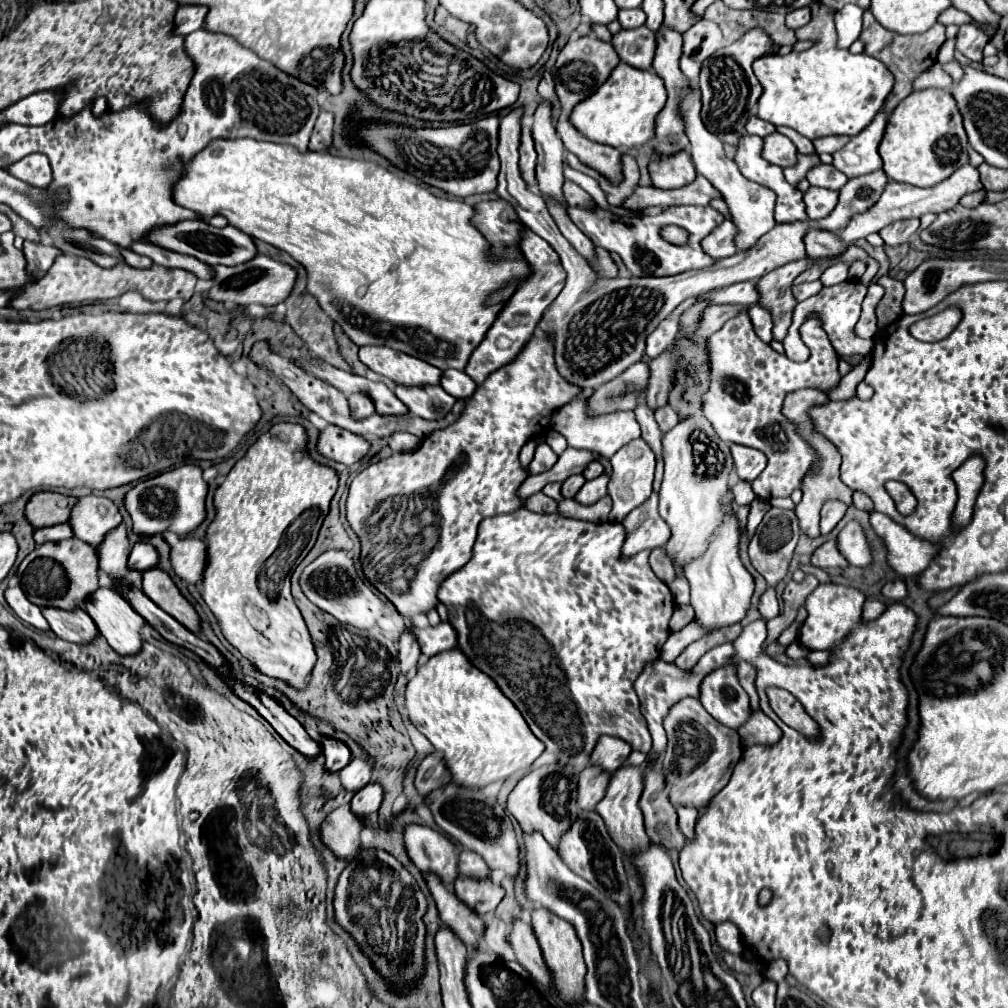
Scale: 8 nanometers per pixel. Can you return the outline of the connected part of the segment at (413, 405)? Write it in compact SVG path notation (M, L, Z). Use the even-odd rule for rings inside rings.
M396 385L394 393L410 409L410 415L422 419L446 417L456 403L456 399L448 395L442 387L430 387L430 385L420 389L404 389L402 385Z

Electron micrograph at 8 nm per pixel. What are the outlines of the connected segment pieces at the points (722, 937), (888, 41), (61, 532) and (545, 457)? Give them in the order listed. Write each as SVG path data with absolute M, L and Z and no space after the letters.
M722 921L716 925L716 941L722 949L734 953L734 955L744 955L744 939L738 931L738 927L730 921Z
M864 11L864 29L860 39L866 43L866 47L872 53L882 53L894 43L894 33L884 29L870 11Z
M68 523L64 525L54 525L54 527L44 527L44 529L36 529L34 539L38 545L42 543L58 543L64 539L74 539L74 531Z
M538 443L536 447L536 453L534 453L534 461L530 465L530 473L536 475L536 473L542 473L542 471L548 471L554 463L558 461L558 455L552 453L552 449L548 447L548 443Z

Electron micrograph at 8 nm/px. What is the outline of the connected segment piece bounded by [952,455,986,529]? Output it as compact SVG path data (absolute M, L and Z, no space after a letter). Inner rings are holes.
M972 455L952 473L954 483L958 485L958 505L954 511L954 523L958 529L970 521L978 489L984 485L984 463L982 455Z

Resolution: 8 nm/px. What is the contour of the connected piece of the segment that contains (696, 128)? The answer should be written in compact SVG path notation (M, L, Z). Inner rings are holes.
M686 97L684 105L680 105L680 109L684 109L684 121L688 121L688 137L692 141L690 153L692 153L692 161L696 165L696 171L700 175L704 175L712 183L714 189L720 191L722 199L728 205L730 219L738 229L738 233L734 237L736 249L738 251L748 251L758 243L758 239L764 233L768 233L776 225L774 215L772 215L774 213L774 203L776 203L776 193L772 189L764 187L764 185L758 185L758 183L752 183L752 181L744 179L740 175L740 171L736 171L734 161L724 155L720 139L716 135L712 135L700 119L700 97Z

